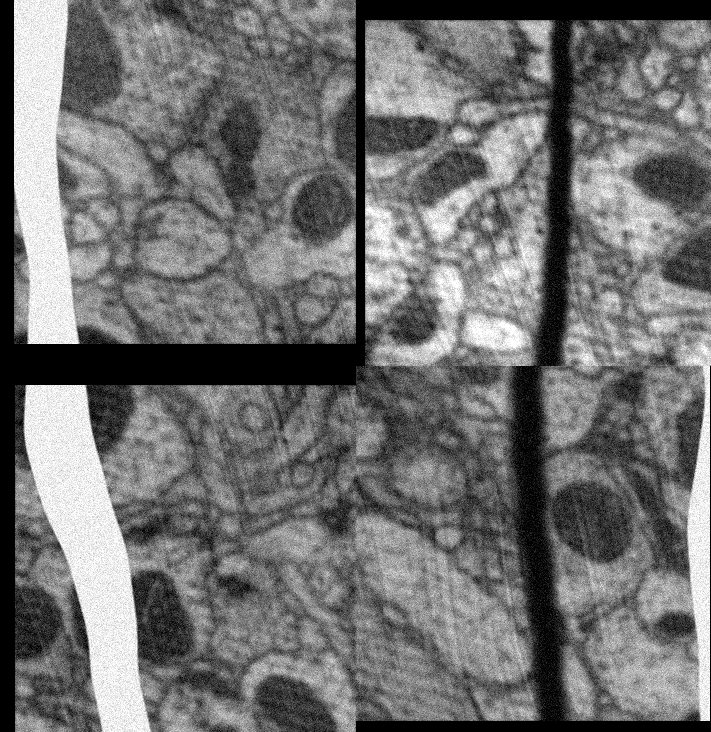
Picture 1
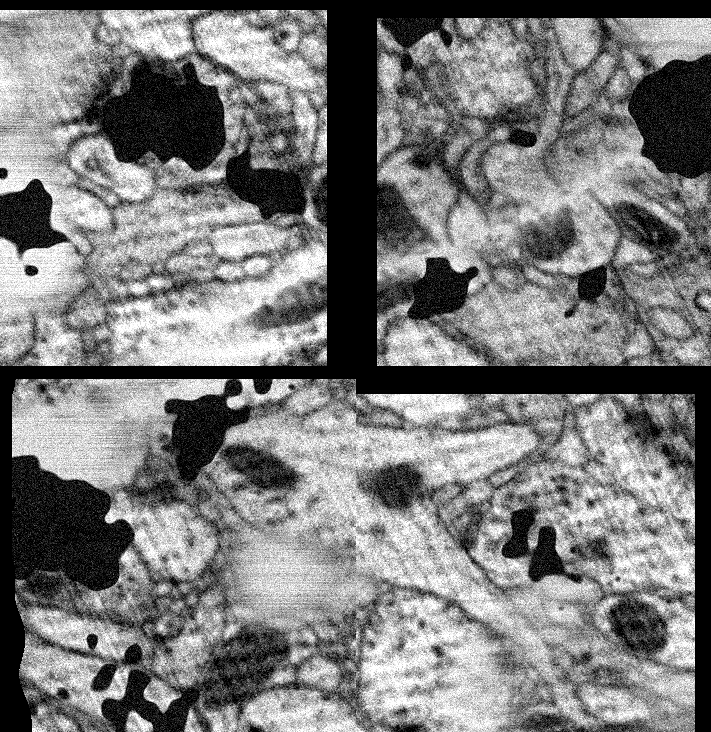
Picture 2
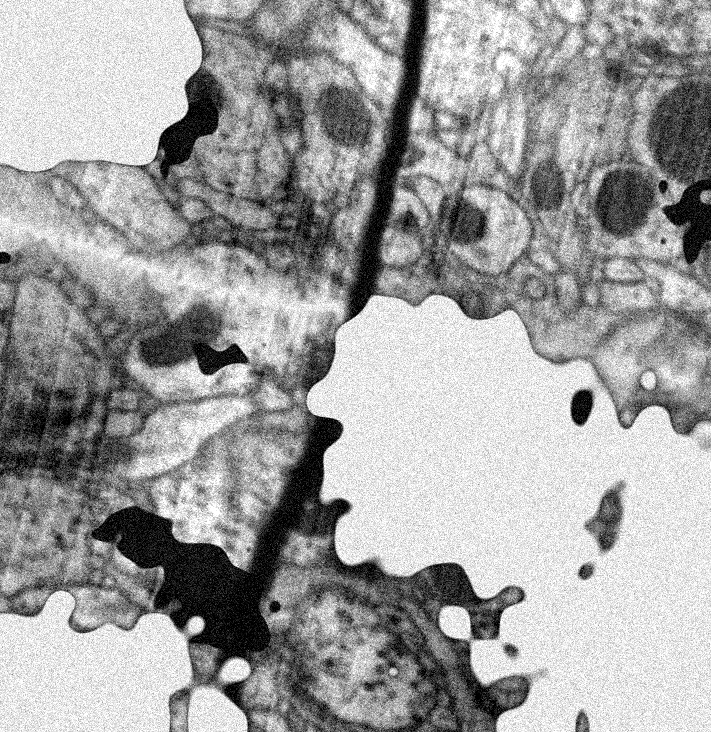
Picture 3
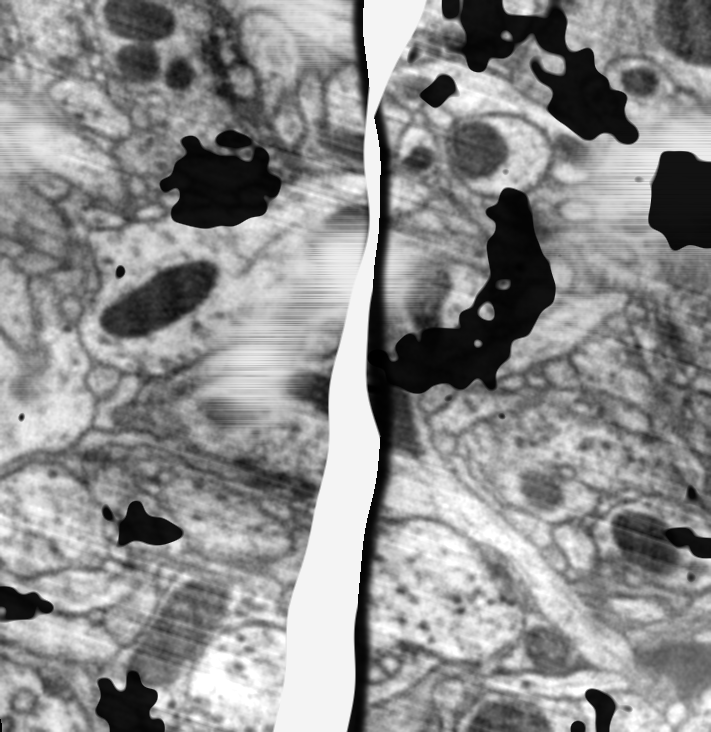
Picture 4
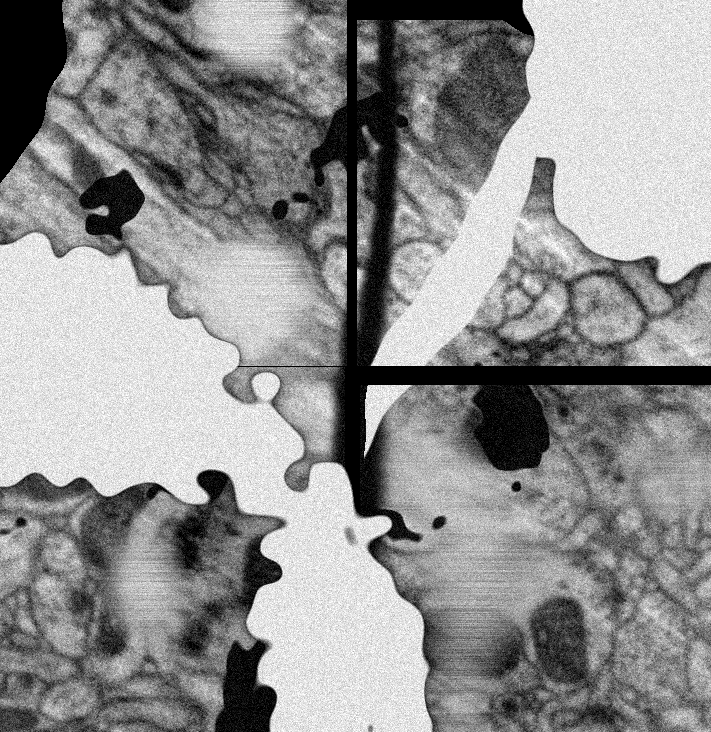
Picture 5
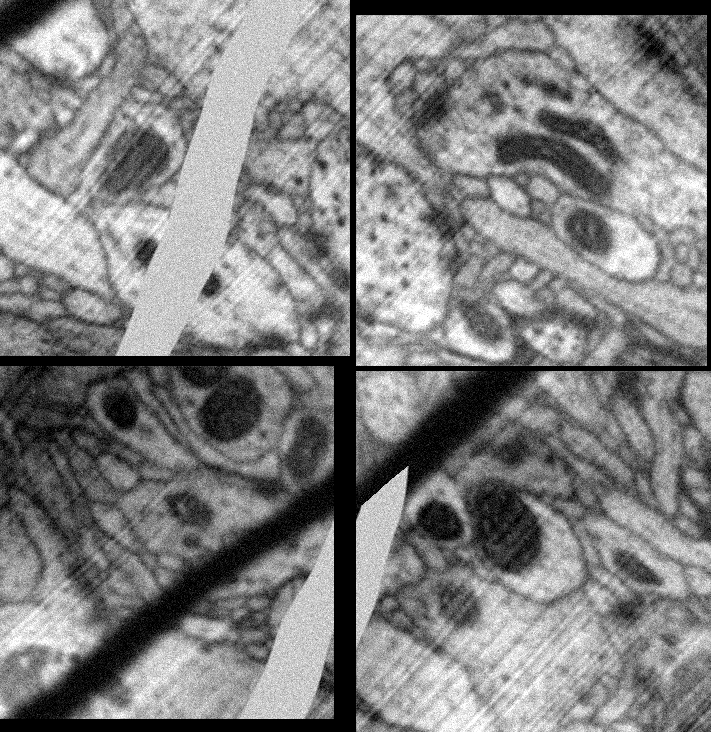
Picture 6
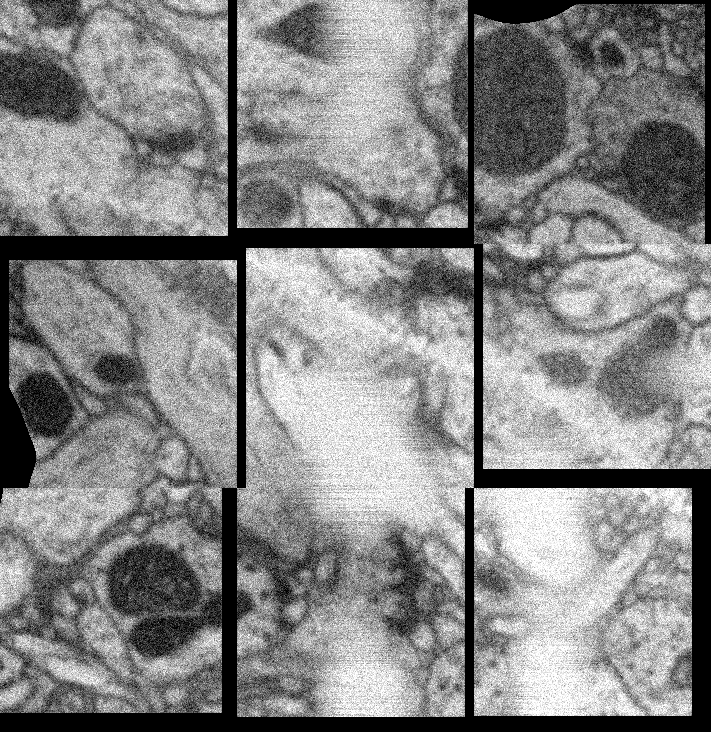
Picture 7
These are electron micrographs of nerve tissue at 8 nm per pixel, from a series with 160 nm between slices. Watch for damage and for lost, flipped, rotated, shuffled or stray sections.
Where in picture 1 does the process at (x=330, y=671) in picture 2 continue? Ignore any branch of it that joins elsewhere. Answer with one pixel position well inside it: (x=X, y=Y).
(x=576, y=359)

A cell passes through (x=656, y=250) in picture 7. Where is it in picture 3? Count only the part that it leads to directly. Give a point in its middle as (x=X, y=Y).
(x=507, y=141)

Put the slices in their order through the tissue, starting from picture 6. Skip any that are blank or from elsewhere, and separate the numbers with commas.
6, 2, 4, 3, 1, 5, 7

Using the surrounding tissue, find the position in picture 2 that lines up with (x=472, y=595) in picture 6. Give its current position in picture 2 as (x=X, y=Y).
(x=513, y=289)

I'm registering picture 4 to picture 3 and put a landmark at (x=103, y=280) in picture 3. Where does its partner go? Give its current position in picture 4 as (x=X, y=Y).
(x=65, y=268)

